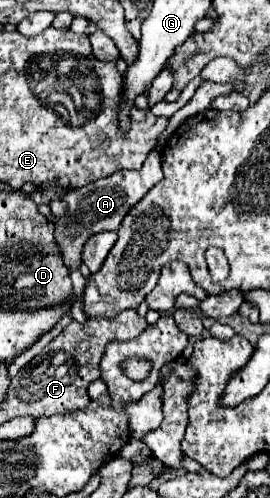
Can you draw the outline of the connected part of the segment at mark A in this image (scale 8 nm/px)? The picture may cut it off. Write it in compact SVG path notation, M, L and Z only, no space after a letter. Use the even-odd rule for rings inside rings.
M152 150L144 162L144 166L140 170L128 172L116 172L108 178L96 180L80 190L72 190L68 194L62 196L62 202L66 202L66 212L62 216L56 218L54 226L54 240L58 242L60 254L66 262L66 266L70 270L78 270L82 264L82 248L88 242L90 236L98 234L98 232L106 232L106 230L118 230L122 218L130 212L130 208L144 198L144 194L156 186L162 180L162 166L160 166L160 150Z

